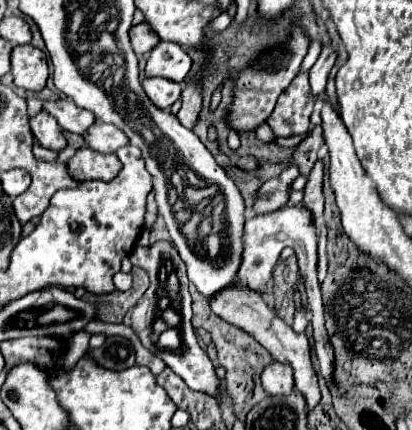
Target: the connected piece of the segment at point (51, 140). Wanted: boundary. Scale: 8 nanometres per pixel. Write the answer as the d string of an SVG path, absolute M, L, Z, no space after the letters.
M45 111L37 113L31 119L31 131L33 131L35 139L39 141L39 145L43 145L45 149L51 149L51 151L59 153L67 147L67 139L65 139L59 123Z

